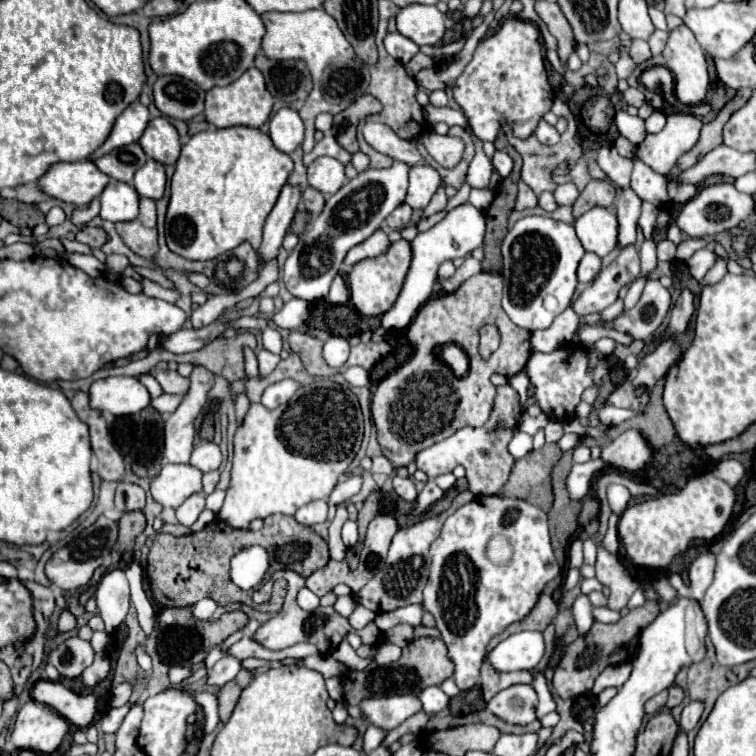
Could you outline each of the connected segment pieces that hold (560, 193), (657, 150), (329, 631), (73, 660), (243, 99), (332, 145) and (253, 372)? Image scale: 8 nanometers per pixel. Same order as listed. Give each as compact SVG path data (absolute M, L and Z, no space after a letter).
M574 183L558 185L556 191L554 191L554 197L556 197L558 205L572 205L578 195L580 195L580 191L578 191L578 187Z
M686 113L668 115L668 123L660 133L648 135L636 151L636 157L652 167L656 173L666 175L676 165L680 155L690 151L700 137L702 121Z
M278 571L270 577L270 581L276 581L278 577L284 577L288 581L288 595L286 595L286 601L284 601L284 607L278 615L274 615L270 621L262 623L262 627L256 631L254 639L268 647L268 649L286 649L286 647L292 647L296 643L312 643L318 647L320 655L332 655L332 651L340 645L340 641L344 639L346 633L354 631L348 623L346 617L338 615L338 613L332 613L330 609L318 609L316 613L308 613L304 609L298 607L296 603L296 593L304 587L304 577L294 573L294 571Z
M70 637L68 641L60 643L52 649L48 655L48 661L58 669L62 677L74 679L78 677L94 659L92 645L88 641L82 641L80 637Z
M252 67L238 81L230 83L230 85L212 87L206 93L204 115L206 115L208 123L212 123L212 125L216 125L220 129L222 127L234 127L234 125L262 127L266 123L266 119L270 117L270 113L272 113L272 105L274 105L274 99L272 99L272 95L266 89L262 73L256 67Z
M326 133L326 135L322 137L322 141L316 143L316 147L312 149L312 153L306 153L306 155L304 155L304 163L310 165L316 157L322 157L322 155L334 157L334 159L342 161L344 165L350 161L350 153L348 153L348 151L330 135L330 133Z
M246 349L246 351L244 351L244 355L246 355L246 377L250 379L250 377L256 377L256 375L260 375L256 353L254 353L252 349Z

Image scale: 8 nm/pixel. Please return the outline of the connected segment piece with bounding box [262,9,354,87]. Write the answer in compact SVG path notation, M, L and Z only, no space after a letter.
M310 9L304 13L264 13L262 21L266 25L266 35L262 39L262 49L266 57L282 59L302 59L308 65L314 87L320 87L320 75L324 67L336 57L354 57L352 45L340 33L340 27L324 9Z

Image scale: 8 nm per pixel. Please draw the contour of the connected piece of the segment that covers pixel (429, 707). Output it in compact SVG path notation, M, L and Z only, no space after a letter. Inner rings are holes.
M428 687L428 689L424 689L420 693L420 701L422 701L424 711L428 711L432 715L438 715L438 713L446 711L448 705L450 705L450 697L440 687Z

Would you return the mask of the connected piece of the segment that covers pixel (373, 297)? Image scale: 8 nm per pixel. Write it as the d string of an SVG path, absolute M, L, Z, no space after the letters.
M400 239L400 241L392 243L386 253L382 253L378 257L362 259L350 269L350 273L346 275L346 285L350 289L350 301L354 303L354 307L362 315L368 315L368 317L382 315L394 305L394 301L402 289L402 281L406 277L406 271L410 267L410 259L412 259L410 255L412 255L410 243Z

